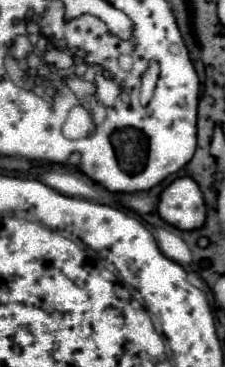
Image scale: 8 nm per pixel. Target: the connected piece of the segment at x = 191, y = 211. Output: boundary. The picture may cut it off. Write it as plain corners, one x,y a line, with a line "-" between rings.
191,177
175,179
159,199
159,215
179,229
199,229
205,223
205,203
199,185

